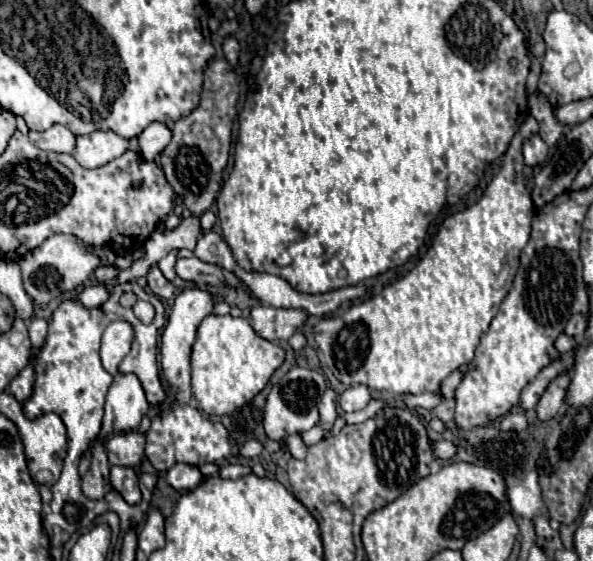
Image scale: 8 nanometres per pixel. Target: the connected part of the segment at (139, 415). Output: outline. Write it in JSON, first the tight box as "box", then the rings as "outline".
{"box":[100,374,150,444],"outline":[[[116,374],[104,406],[100,432],[104,444],[106,438],[112,436],[112,432],[128,432],[128,428],[138,428],[140,420],[148,414],[148,410],[150,406],[138,378],[134,374]]]}

